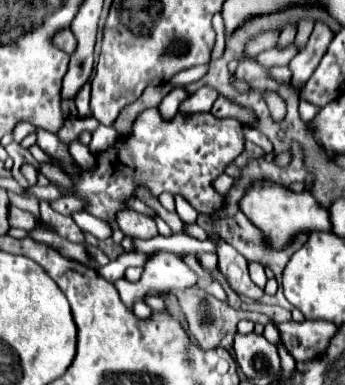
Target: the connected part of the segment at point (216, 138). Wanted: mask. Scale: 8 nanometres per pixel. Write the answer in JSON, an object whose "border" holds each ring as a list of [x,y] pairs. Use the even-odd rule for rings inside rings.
{"border":[[[158,108],[144,110],[128,138],[118,140],[110,150],[98,154],[98,166],[92,172],[82,172],[80,178],[74,178],[74,192],[60,188],[66,196],[74,194],[76,198],[88,200],[86,212],[100,220],[114,220],[116,212],[126,208],[124,200],[134,196],[134,188],[144,184],[154,196],[162,192],[182,194],[188,202],[204,214],[220,210],[224,196],[218,194],[210,182],[224,172],[224,168],[234,160],[244,148],[242,124],[236,118],[214,118],[210,112],[182,116],[176,114],[174,120],[166,122]]]}

